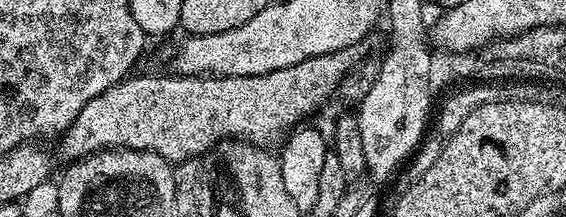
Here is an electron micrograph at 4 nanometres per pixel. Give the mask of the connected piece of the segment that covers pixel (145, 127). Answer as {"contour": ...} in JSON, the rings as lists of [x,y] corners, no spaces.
{"contour":[[[364,41],[355,43],[346,49],[338,49],[334,53],[326,53],[322,57],[310,57],[306,61],[302,61],[298,65],[290,65],[286,69],[274,69],[274,73],[247,75],[246,77],[230,77],[229,75],[177,75],[175,73],[167,73],[168,75],[133,74],[131,77],[123,79],[120,83],[112,84],[110,89],[106,89],[98,97],[94,97],[89,103],[82,105],[82,109],[78,113],[76,120],[69,125],[67,131],[59,136],[60,155],[64,158],[64,161],[71,161],[74,159],[84,159],[88,155],[93,155],[96,151],[107,151],[109,149],[125,147],[126,149],[134,149],[135,151],[153,151],[168,160],[169,163],[177,165],[186,159],[195,159],[203,156],[205,153],[211,151],[217,143],[221,143],[223,139],[242,139],[257,145],[267,144],[269,142],[267,139],[272,139],[275,135],[280,134],[280,136],[283,136],[289,129],[303,124],[307,120],[304,119],[307,115],[318,110],[328,98],[331,100],[335,96],[336,87],[342,81],[342,77],[346,77],[348,70],[355,63],[361,62],[365,58],[363,55],[367,53],[368,45]]]}

